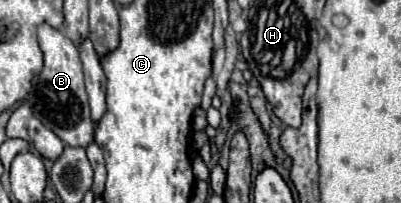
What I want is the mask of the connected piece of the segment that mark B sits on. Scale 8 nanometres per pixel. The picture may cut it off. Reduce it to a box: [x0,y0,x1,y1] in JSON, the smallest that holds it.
[27,23,93,147]

